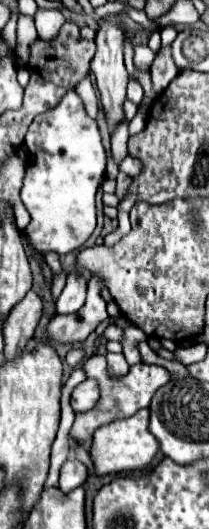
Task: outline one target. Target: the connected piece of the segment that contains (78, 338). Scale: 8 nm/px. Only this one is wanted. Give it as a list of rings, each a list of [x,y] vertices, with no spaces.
[[[92,275],[88,283],[86,305],[80,311],[76,311],[76,315],[56,315],[50,321],[48,335],[62,343],[82,343],[104,319],[108,319],[106,301],[100,295],[104,287],[104,279]]]

